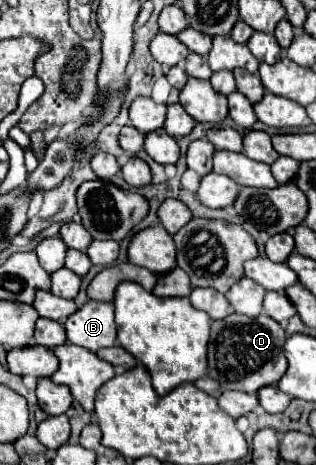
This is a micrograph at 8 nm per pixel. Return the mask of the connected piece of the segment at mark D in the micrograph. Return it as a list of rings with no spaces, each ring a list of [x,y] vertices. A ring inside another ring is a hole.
[[[230,314],[222,320],[214,320],[208,346],[208,374],[222,386],[222,390],[258,392],[264,386],[276,384],[284,376],[288,368],[284,342],[286,332],[276,320],[266,314],[260,314],[256,318]]]

